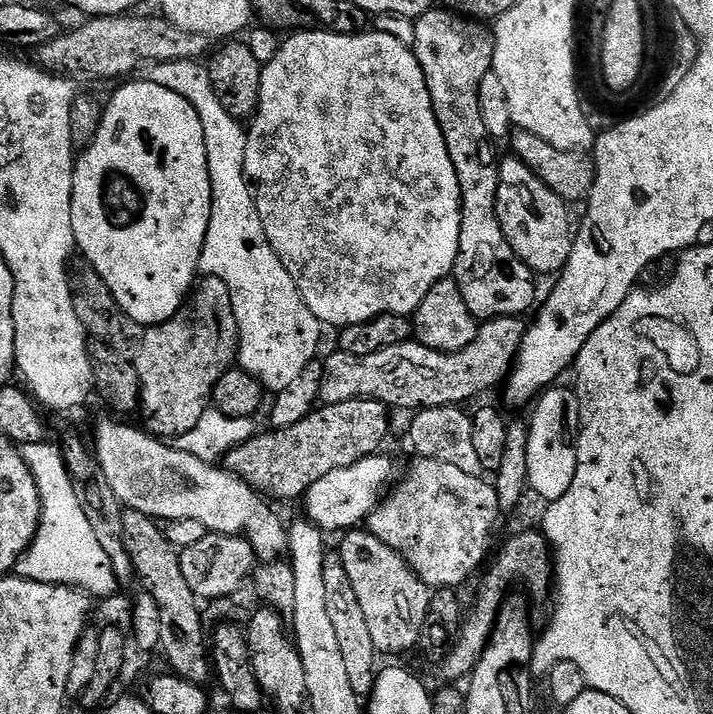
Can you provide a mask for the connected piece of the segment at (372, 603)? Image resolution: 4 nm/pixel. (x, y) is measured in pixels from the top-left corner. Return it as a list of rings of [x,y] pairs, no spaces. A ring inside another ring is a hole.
[[[348,530],[338,553],[345,564],[346,577],[365,614],[367,629],[377,653],[408,652],[419,645],[428,623],[432,592],[423,584],[413,568],[386,542],[367,530]]]

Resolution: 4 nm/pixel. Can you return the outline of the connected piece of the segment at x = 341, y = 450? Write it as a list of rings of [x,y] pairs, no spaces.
[[[352,399],[325,404],[303,416],[297,424],[289,428],[268,430],[268,433],[257,434],[244,444],[230,449],[226,455],[226,468],[235,476],[239,476],[256,492],[265,497],[277,496],[280,500],[299,501],[318,478],[330,474],[330,470],[342,470],[346,466],[354,466],[367,456],[375,456],[381,451],[384,439],[390,435],[390,409],[380,401]]]

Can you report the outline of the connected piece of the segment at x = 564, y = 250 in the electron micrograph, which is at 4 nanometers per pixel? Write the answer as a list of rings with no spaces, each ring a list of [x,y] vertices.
[[[517,158],[499,161],[496,213],[506,242],[533,274],[555,277],[563,272],[572,253],[574,224],[568,221],[569,205]]]

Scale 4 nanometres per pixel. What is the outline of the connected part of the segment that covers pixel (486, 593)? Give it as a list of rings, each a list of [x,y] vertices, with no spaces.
[[[543,531],[520,532],[517,536],[512,536],[504,544],[504,549],[496,556],[496,561],[492,565],[487,565],[488,573],[484,576],[484,581],[480,584],[480,589],[476,592],[476,609],[472,612],[472,617],[465,619],[459,625],[460,641],[443,657],[445,681],[460,682],[463,678],[471,677],[476,664],[480,661],[480,656],[484,652],[484,645],[488,642],[488,637],[492,634],[492,625],[496,623],[496,614],[500,610],[500,605],[504,603],[509,595],[508,584],[517,580],[520,584],[528,587],[527,595],[540,596],[550,588],[550,545],[544,538]]]

